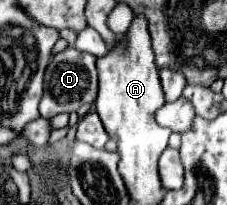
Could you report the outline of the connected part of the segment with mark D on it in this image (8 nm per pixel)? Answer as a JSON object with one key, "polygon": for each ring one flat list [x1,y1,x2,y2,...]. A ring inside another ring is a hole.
{"polygon":[[74,47,64,49,54,55,44,75,44,97,40,101,40,115,50,119,58,113,72,113,84,103,94,103,98,95,98,73,96,73,96,57,90,53,80,53]]}

